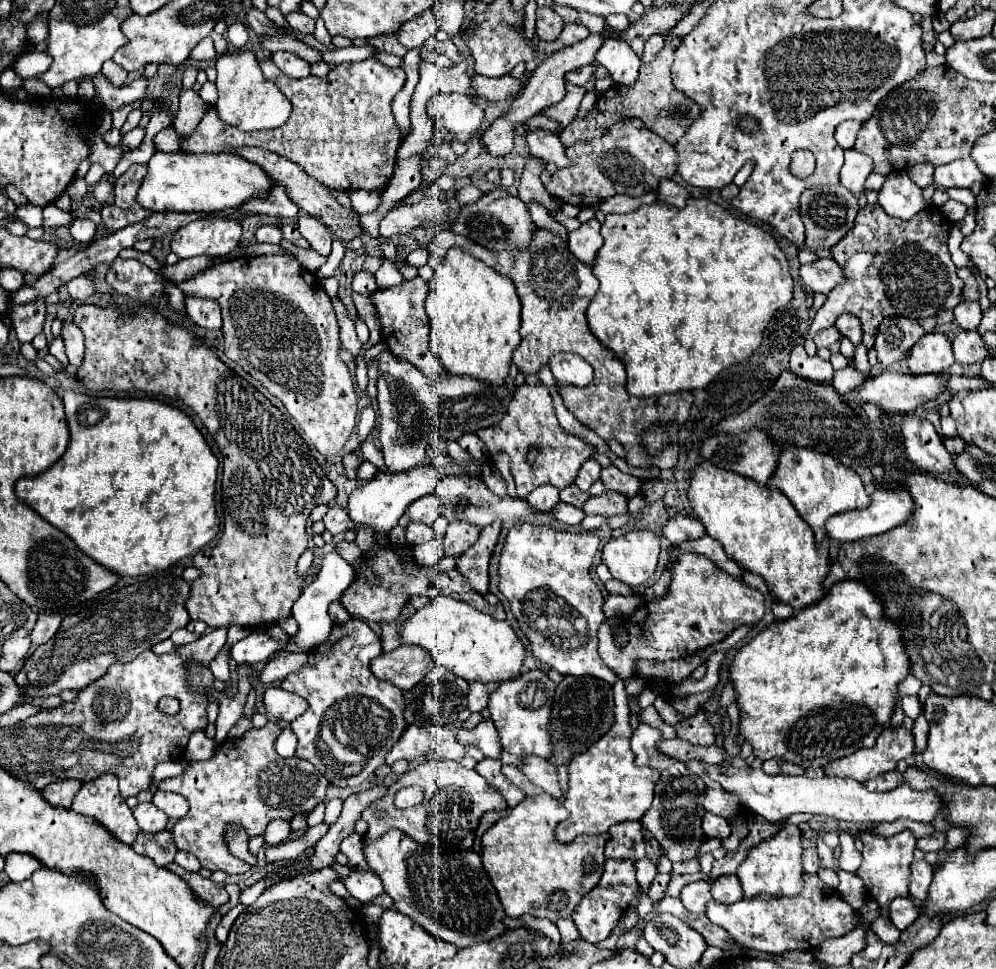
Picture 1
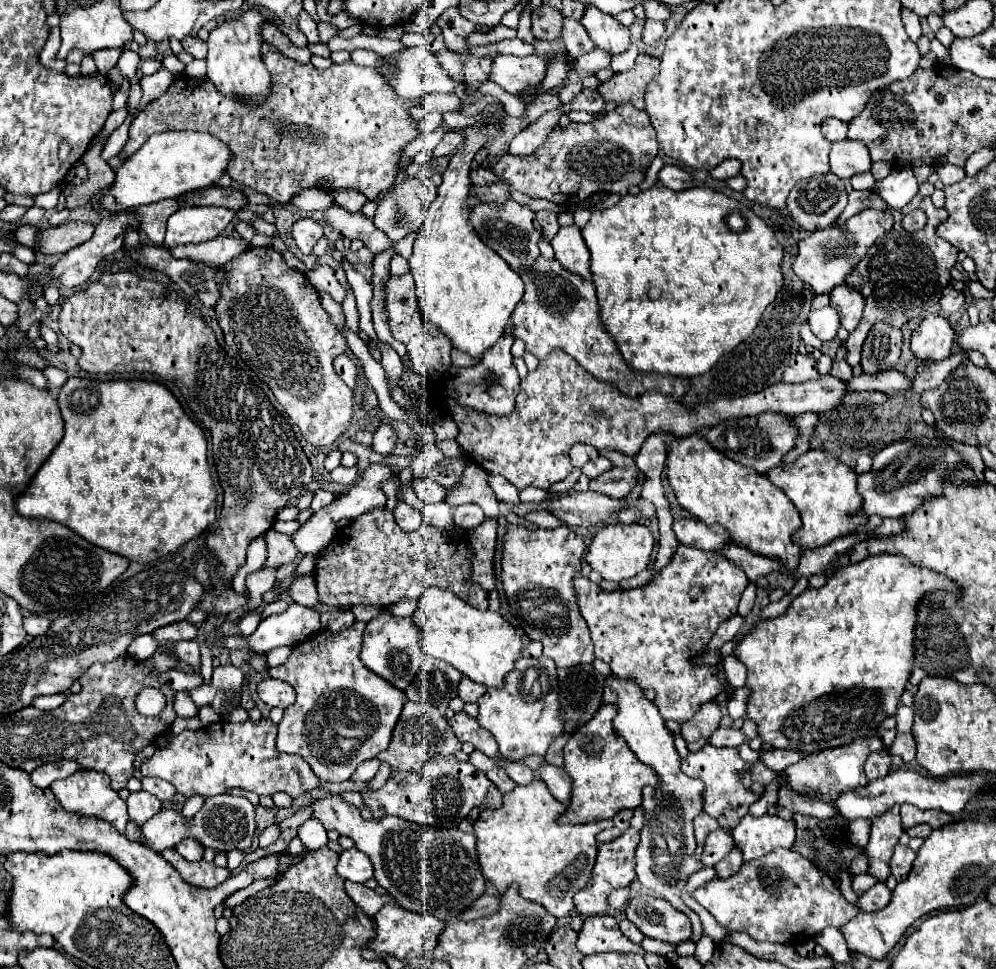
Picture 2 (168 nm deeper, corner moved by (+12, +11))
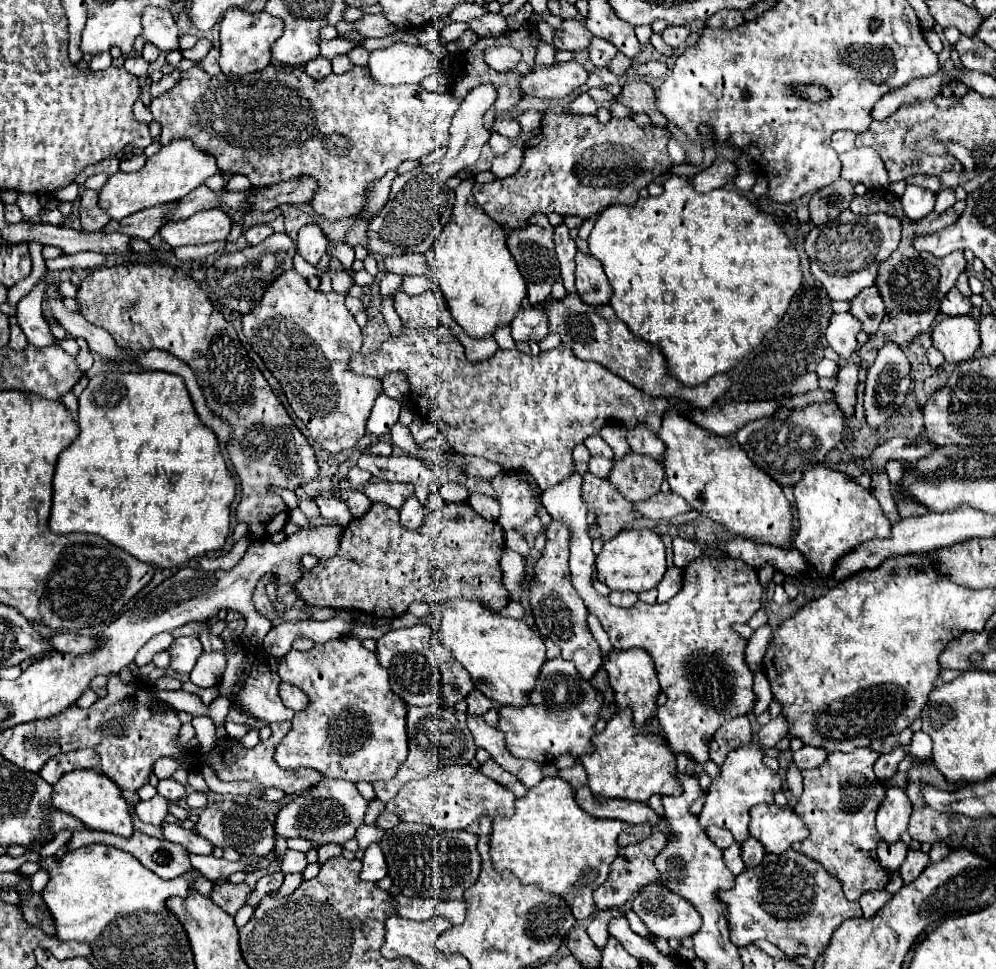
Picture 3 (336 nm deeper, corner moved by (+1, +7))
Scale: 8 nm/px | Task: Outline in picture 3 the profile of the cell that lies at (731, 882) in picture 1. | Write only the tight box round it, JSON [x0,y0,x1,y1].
[741,838,765,868]

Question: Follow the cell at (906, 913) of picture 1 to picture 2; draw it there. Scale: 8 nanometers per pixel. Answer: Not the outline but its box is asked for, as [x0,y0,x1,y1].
[858,882,890,910]

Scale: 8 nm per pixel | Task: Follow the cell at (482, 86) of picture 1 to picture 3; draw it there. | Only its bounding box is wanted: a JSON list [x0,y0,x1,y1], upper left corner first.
[521,62,587,100]

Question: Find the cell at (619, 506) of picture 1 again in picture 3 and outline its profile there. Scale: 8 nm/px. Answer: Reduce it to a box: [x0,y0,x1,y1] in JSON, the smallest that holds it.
[609,452,663,502]

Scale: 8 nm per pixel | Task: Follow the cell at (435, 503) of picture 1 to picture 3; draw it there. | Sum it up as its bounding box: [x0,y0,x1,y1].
[441,482,471,504]

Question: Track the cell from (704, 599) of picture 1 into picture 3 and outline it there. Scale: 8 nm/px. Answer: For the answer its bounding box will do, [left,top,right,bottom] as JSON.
[541,474,763,764]

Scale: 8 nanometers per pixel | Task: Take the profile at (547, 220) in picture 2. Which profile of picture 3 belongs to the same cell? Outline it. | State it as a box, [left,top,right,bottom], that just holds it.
[555,224,577,294]

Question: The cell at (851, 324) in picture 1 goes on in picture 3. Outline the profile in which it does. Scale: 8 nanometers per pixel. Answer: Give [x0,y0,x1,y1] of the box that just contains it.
[851,286,885,334]

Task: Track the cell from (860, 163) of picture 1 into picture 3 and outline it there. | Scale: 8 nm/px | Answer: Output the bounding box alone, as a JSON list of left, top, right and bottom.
[839,148,889,190]

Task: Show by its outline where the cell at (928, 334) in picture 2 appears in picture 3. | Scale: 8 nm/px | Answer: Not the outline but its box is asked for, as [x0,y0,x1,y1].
[933,316,979,364]

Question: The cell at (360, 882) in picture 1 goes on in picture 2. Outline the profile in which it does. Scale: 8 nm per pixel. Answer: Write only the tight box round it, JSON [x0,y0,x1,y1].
[336,848,372,884]

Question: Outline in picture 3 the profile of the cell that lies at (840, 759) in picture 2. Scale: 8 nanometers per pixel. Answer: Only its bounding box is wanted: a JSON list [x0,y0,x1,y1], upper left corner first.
[795,748,889,900]

